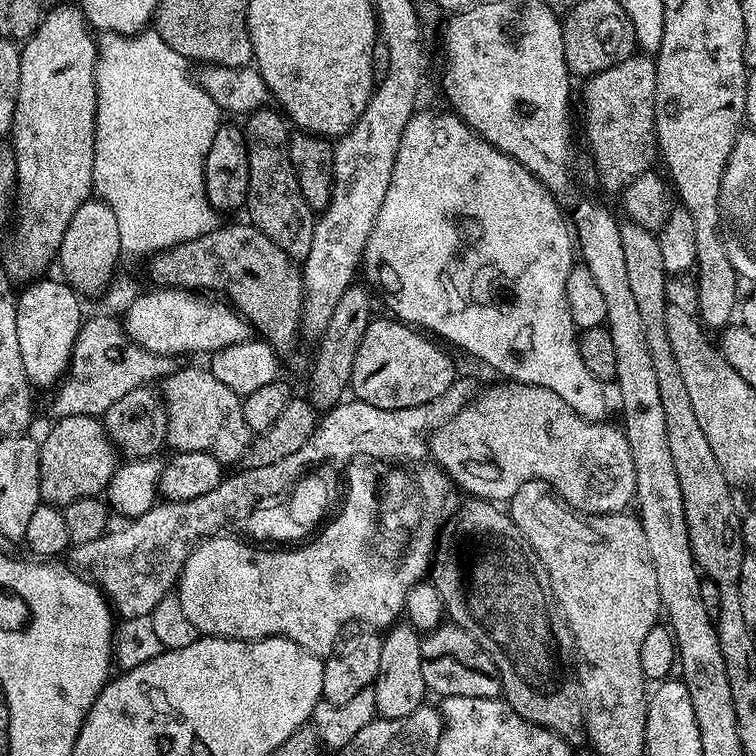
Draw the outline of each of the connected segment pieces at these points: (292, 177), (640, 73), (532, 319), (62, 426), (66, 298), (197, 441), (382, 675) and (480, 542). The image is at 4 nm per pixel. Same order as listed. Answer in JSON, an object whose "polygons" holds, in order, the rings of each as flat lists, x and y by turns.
{"polygons":[[[272,106,247,113,245,120,248,121,243,121,242,127,250,166,247,219,255,228,262,230,262,234,266,234,266,238,270,238,270,242,274,242,278,250,285,252,291,260,302,262,310,254,318,216,302,196,301,187,298,186,298,176,295,174,294,166,291,165,288,153,289,121]],[[632,64,620,65,618,74,589,76,584,84,584,136,588,139,588,148,592,151,592,160,596,163,596,172,600,175,600,184,608,192,623,193,635,176,649,171,653,167,652,159,657,159,658,148,654,143,656,135,656,65]],[[417,110,412,113,410,122,406,122,406,130,402,130,402,142,398,142,398,154,394,158,390,186,386,190,382,210,378,210,374,230,366,242,362,268,365,273,368,271,369,278,376,280,377,286,388,295,388,308,392,311,389,313,395,319,419,326,441,341,449,340,462,351,469,352,474,359,481,360,486,367,493,368,500,375,497,377,505,381,554,390,554,394,558,394,558,398,562,398,562,402,566,402,566,406,570,406,574,414,593,422,600,422,607,417,604,415,608,412,608,396,604,393,605,385,602,381,594,378,594,374,586,370,586,362,582,362,578,329,574,318,570,318,570,306,566,302,566,280,570,278,570,270,574,263,574,232,565,213,564,216,560,213,560,204,561,201,548,191,548,187,539,178,530,174,526,166,522,166,514,158,483,140,459,116,448,110]],[[62,416,55,421,56,425,40,440,40,498,45,504,63,506,70,502,78,502,78,498,100,496,96,488,104,492,100,484,106,488,110,478,118,467,118,449,108,436,103,423,94,416]],[[48,278,33,279,25,287,29,288,19,293,16,302,18,350,22,350,22,366,26,366,28,382,37,389,51,389,63,380,82,323,82,300,75,290,63,279,44,279]],[[181,366,177,372,163,377,162,397,168,415,167,447,176,452,201,452,210,454,221,466,235,460,243,461,254,439,254,434,242,418,244,401,230,386,214,378,207,367]],[[397,622,383,633,382,654,378,658,374,685,379,719,406,718,406,714,414,714,414,710,425,707,424,695,429,695,430,689,422,678,421,639,421,633,408,622]],[[468,498,465,499,465,501,465,504,457,510,456,517,454,517,452,521,449,519,447,523,443,525,442,531,439,533,434,559,430,565,430,583,441,596,441,602,444,604,447,619,455,624,457,628,466,630,466,634,470,634,475,638,478,642,478,646,482,646,482,650,486,650,486,654,490,654,490,658,496,667,496,675,500,678,503,699,508,705,511,706,519,716,526,718,526,722,534,722,546,730,557,732,559,736,563,736,564,739,573,746,579,745,579,740,583,741,586,736,584,691,580,689,578,660,574,655,572,635,568,629,568,624,564,621,564,615,560,613,560,603,556,600,555,594,552,593,550,574,546,570,546,566,538,558,538,554,534,554,534,550,526,542,524,535,518,530,518,526,513,522,511,515,509,515,505,509,504,512,500,509,503,507,497,506,491,500]]]}

